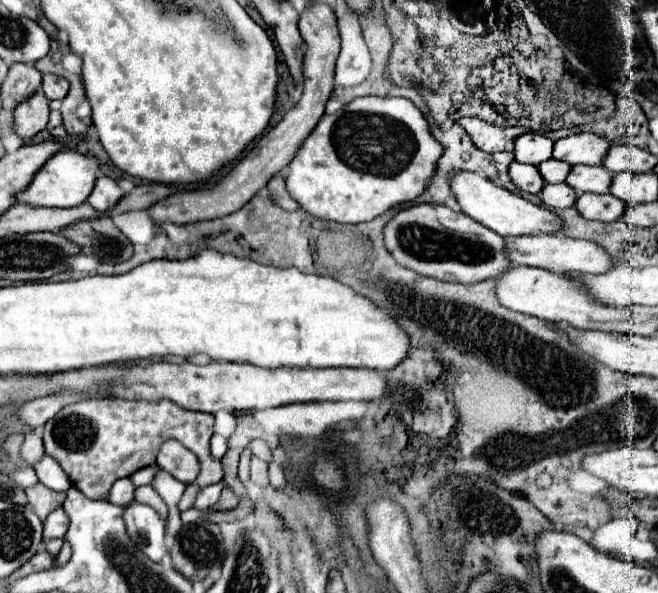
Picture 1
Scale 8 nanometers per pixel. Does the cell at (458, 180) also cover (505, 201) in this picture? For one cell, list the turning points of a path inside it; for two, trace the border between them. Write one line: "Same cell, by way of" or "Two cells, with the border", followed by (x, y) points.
Same cell, by way of (482, 193)

